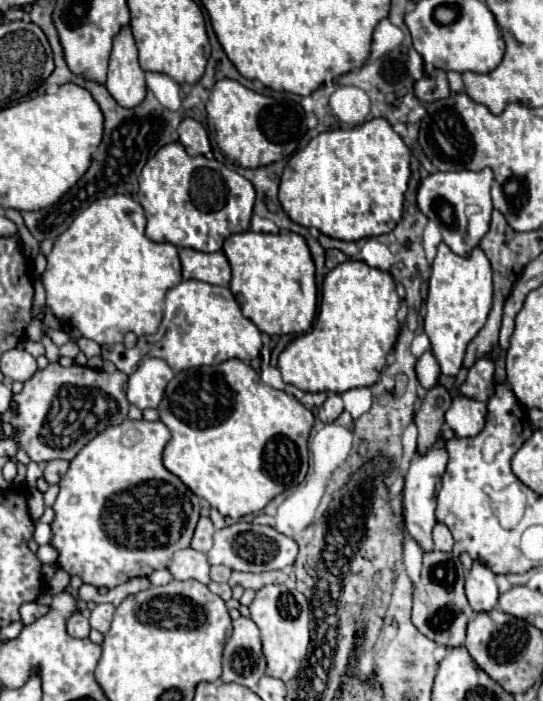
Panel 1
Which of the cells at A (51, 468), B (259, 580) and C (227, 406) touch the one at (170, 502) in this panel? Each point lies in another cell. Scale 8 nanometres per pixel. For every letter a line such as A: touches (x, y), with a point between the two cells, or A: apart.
A: touches (64, 473)
B: apart
C: touches (164, 449)

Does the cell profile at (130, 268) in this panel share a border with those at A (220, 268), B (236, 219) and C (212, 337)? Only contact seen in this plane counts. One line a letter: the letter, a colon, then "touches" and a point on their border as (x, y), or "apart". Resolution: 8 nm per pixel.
A: touches (180, 263)
B: touches (145, 227)
C: touches (163, 312)

